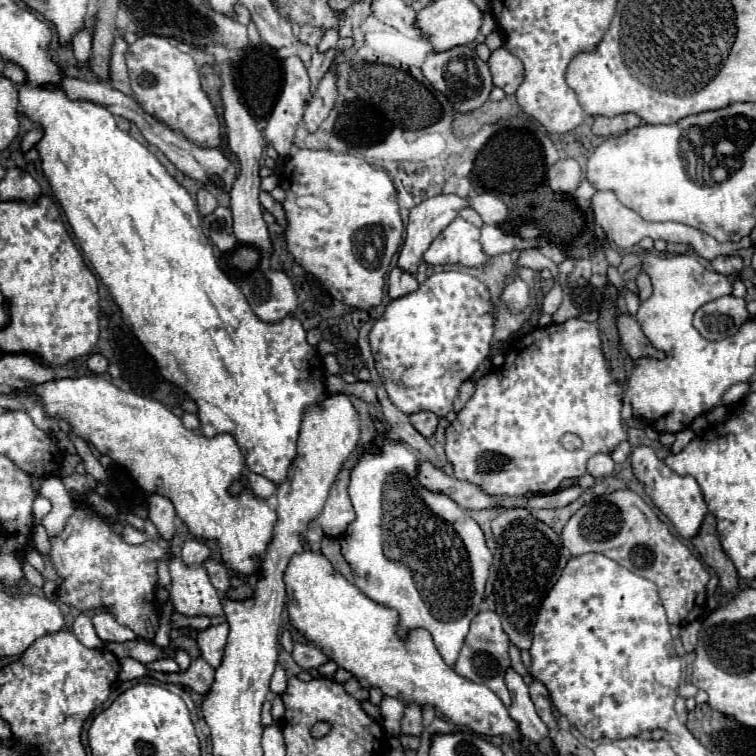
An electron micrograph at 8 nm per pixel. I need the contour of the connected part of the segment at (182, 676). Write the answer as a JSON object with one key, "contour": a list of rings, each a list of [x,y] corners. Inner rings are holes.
{"contour":[[[195,658],[187,672],[163,674],[151,671],[148,676],[161,683],[183,684],[183,686],[195,690],[197,694],[207,694],[211,682],[213,682],[213,674],[215,674],[215,668],[211,668],[203,658]]]}

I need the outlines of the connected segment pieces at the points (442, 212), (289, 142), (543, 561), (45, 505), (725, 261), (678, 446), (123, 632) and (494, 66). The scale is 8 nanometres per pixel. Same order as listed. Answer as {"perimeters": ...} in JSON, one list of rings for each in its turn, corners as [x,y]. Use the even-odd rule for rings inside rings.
{"perimeters":[[[[439,194],[435,198],[423,200],[421,204],[417,204],[415,208],[411,208],[409,212],[409,222],[407,222],[407,230],[405,230],[405,242],[403,248],[399,252],[399,260],[397,260],[397,268],[401,268],[403,272],[409,274],[417,274],[417,266],[421,262],[423,252],[431,246],[431,242],[457,218],[459,210],[467,206],[465,198],[459,198],[455,194]]],[[[299,56],[279,58],[279,62],[281,62],[281,70],[283,70],[283,86],[281,86],[281,92],[277,96],[279,100],[275,102],[275,106],[271,110],[271,116],[267,118],[267,126],[265,126],[263,134],[269,140],[269,144],[277,150],[277,154],[281,158],[287,158],[289,152],[291,152],[291,146],[293,146],[297,126],[299,126],[299,122],[303,118],[305,102],[311,96],[311,92],[309,92],[309,76],[307,76],[307,70],[305,70],[303,62],[299,60]]],[[[527,508],[503,510],[491,522],[491,530],[497,542],[497,580],[493,586],[497,614],[511,644],[519,650],[529,650],[541,604],[561,576],[567,558],[561,552],[561,540],[555,530],[537,520]]],[[[38,495],[33,503],[34,525],[40,525],[42,519],[51,511],[52,504],[45,497]]],[[[719,256],[711,264],[715,272],[725,274],[725,276],[737,276],[743,270],[743,260],[739,256]]],[[[687,428],[687,430],[681,430],[679,434],[677,434],[677,440],[675,440],[675,444],[671,446],[671,450],[673,452],[679,452],[679,450],[683,450],[691,440],[693,440],[693,430],[691,428]]],[[[99,612],[91,618],[97,636],[103,642],[127,642],[127,640],[135,640],[135,632],[127,626],[117,624],[117,620],[109,614],[109,612]]],[[[505,48],[491,52],[487,66],[493,76],[493,84],[501,88],[505,94],[515,94],[517,86],[523,82],[523,64],[517,56],[509,54]]]]}

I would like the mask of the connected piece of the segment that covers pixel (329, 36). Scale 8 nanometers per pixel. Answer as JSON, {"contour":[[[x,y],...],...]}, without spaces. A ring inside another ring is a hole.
{"contour":[[[331,28],[331,30],[325,32],[323,40],[319,42],[319,50],[321,50],[321,52],[323,52],[323,50],[329,50],[329,48],[333,48],[333,46],[337,44],[337,40],[339,40],[339,34],[337,34],[337,32],[339,32],[337,28]]]}

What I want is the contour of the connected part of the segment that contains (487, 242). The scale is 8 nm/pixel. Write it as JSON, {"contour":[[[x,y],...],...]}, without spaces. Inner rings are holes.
{"contour":[[[483,226],[481,228],[481,244],[483,244],[483,250],[491,256],[515,250],[513,238],[507,236],[501,228],[495,228],[495,226]]]}

